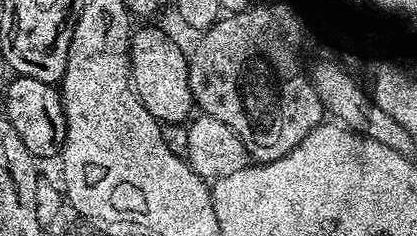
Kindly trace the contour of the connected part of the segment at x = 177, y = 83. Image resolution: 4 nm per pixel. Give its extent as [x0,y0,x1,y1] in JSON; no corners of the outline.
[131,27,193,124]

